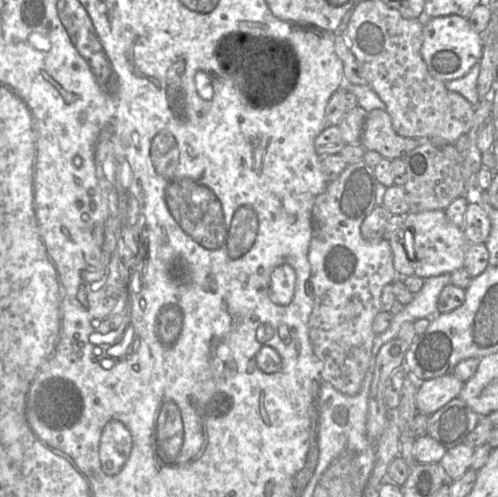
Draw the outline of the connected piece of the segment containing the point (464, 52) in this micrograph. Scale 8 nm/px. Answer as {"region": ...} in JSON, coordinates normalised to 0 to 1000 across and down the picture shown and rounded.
{"region":[[[898,30],[865,36],[847,56],[845,111],[865,153],[896,165],[930,155],[968,113],[966,70],[942,48],[938,36]]]}

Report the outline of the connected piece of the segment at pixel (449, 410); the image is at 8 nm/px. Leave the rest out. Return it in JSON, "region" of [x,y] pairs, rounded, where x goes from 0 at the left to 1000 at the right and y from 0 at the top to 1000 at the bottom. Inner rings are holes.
{"region":[[[916,799],[861,837],[855,873],[900,905],[930,891],[964,843],[930,805]]]}

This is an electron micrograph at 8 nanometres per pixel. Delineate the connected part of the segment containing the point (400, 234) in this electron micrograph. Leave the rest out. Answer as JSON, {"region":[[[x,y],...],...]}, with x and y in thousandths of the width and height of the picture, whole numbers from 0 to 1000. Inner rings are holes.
{"region":[[[863,423],[815,431],[807,455],[783,479],[781,491],[801,557],[837,555],[857,561],[930,539],[942,489],[930,461],[904,445],[892,423]]]}

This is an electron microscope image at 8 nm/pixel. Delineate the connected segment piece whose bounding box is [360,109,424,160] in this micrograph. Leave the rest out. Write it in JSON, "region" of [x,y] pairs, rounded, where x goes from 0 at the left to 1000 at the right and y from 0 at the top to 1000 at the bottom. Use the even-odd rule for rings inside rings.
{"region":[[[751,219],[737,227],[723,288],[733,302],[757,304],[769,318],[809,318],[851,282],[801,274],[789,260],[773,221]]]}

